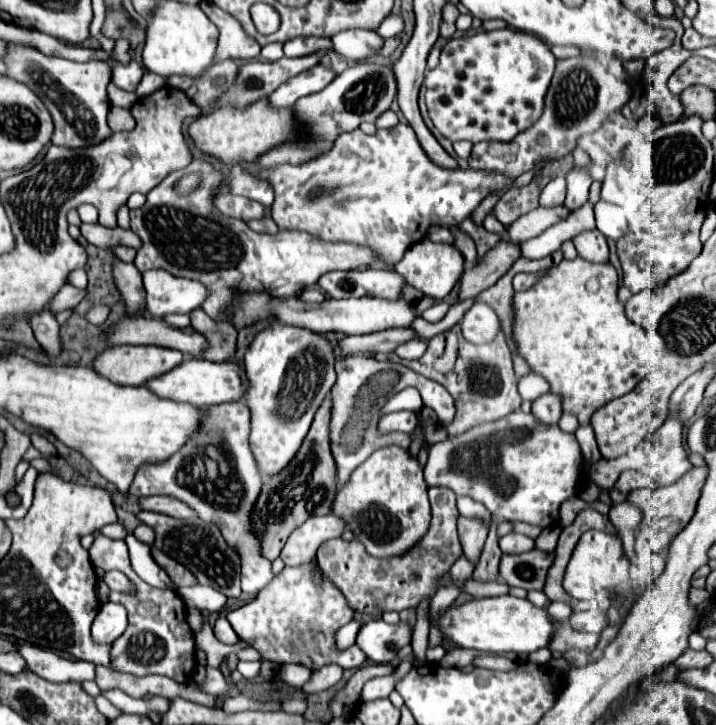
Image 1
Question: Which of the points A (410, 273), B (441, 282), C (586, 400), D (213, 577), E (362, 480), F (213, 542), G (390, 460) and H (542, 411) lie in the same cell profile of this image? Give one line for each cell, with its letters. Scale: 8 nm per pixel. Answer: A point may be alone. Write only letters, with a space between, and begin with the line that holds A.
A B
C
D F
E G
H

